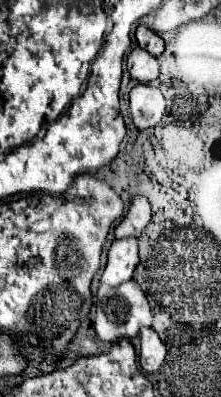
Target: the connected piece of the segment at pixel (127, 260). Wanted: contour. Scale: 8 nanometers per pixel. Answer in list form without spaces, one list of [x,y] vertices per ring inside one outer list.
[[[134,236],[114,240],[108,248],[108,262],[100,280],[108,286],[118,286],[132,278],[136,264],[138,264],[138,240]]]

